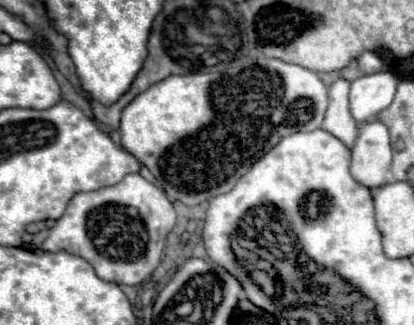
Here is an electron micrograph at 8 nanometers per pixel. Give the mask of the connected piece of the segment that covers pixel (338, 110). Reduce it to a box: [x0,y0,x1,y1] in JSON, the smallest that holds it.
[321,78,357,148]

